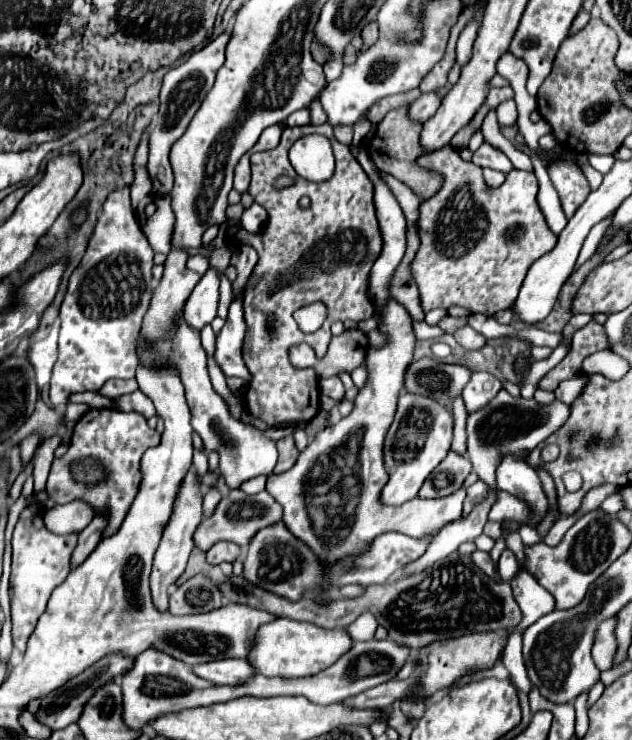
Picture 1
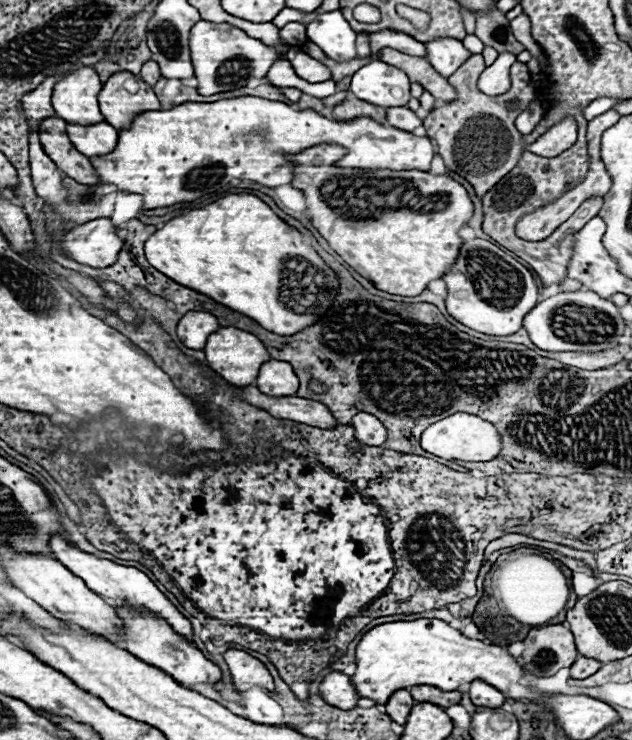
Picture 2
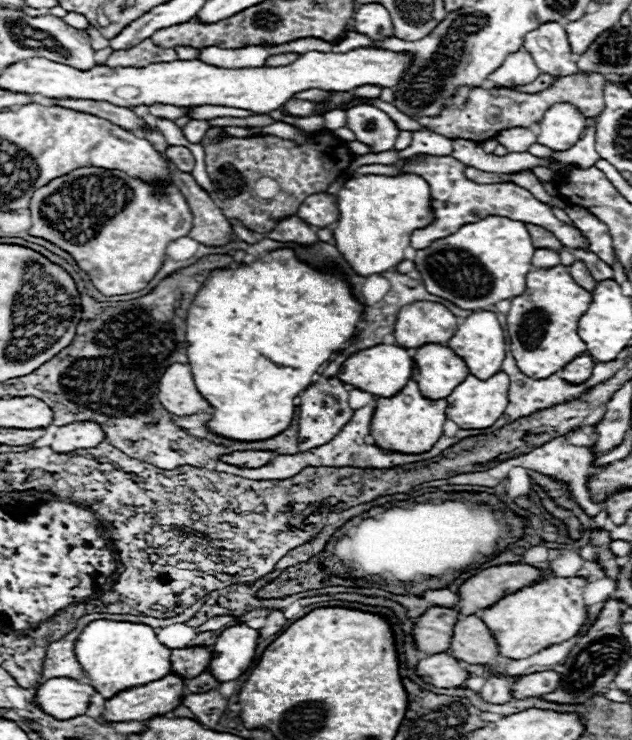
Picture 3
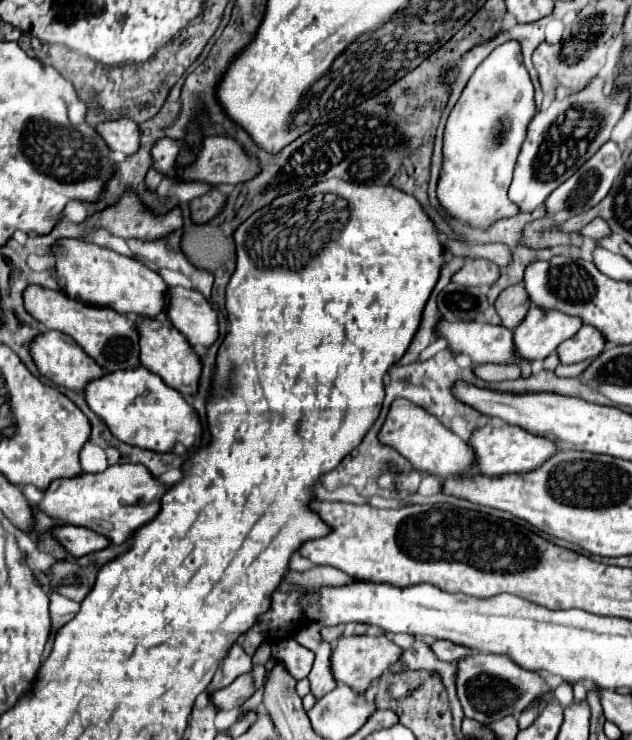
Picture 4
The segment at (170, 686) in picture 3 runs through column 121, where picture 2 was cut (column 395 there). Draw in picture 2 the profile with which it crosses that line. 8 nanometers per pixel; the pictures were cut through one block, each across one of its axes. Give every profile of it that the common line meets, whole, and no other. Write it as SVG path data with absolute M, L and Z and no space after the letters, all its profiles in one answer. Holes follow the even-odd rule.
M398 690L386 702L386 712L394 722L406 724L406 716L410 716L410 708L414 704L416 704L416 700L410 696L408 690Z

